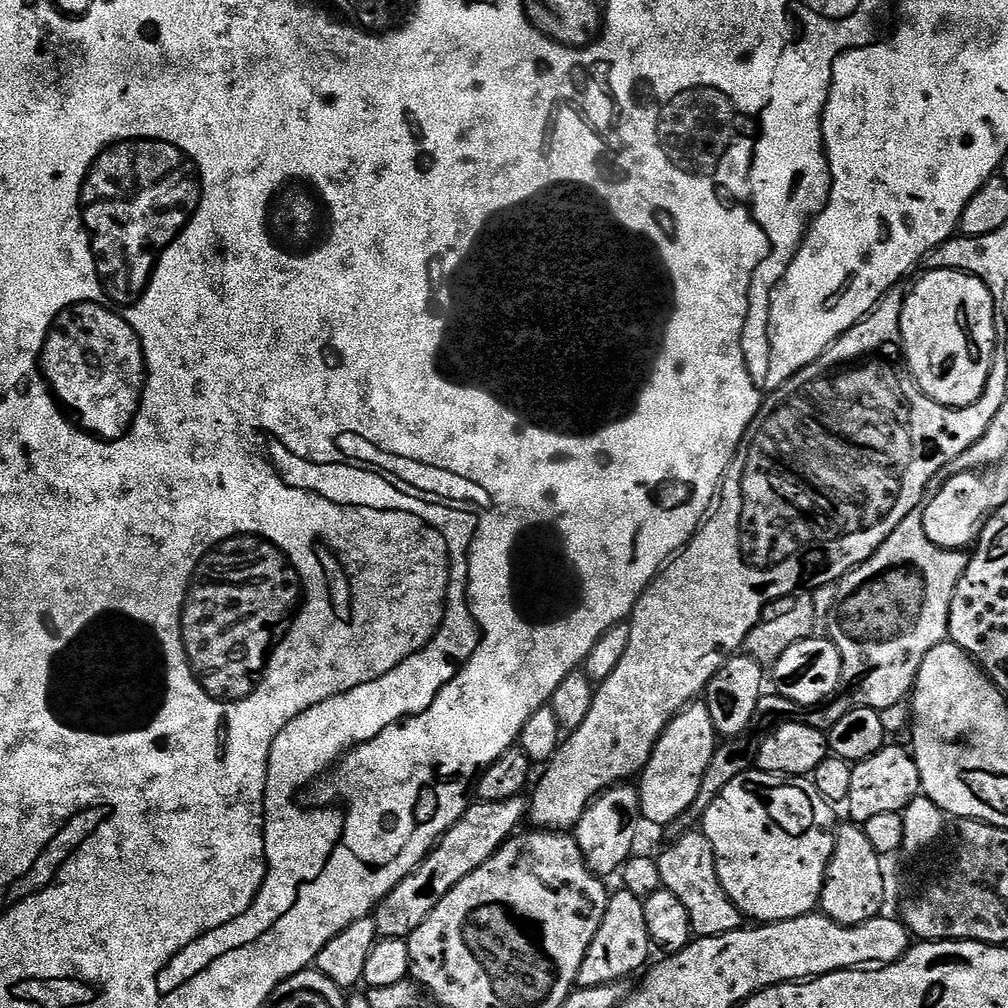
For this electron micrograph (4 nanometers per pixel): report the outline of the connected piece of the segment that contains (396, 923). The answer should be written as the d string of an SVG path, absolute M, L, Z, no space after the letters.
M523 795L502 802L480 800L469 803L462 818L458 818L458 822L454 822L454 826L450 826L450 830L437 840L425 860L406 878L402 878L402 882L398 882L386 898L382 898L374 913L377 937L407 940L412 936L414 930L430 918L434 906L438 906L438 902L442 902L442 898L446 898L446 894L450 894L462 878L474 874L478 866L485 864L510 839L529 812L529 801Z

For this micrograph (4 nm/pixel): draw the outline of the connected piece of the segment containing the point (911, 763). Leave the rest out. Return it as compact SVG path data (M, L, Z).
M885 746L865 760L858 760L852 764L852 777L850 778L850 794L846 801L846 809L855 823L863 826L870 818L878 814L891 812L903 813L906 806L915 796L921 795L920 775L916 758L907 747L891 748Z

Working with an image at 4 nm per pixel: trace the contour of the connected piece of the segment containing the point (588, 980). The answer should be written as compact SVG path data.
M623 890L613 891L606 914L602 918L602 926L598 926L598 934L594 934L594 942L590 942L586 958L582 958L582 970L578 970L577 985L581 988L593 988L627 981L627 976L634 975L636 971L639 973L649 963L648 955L651 952L654 952L654 945L650 930L646 930L643 899Z

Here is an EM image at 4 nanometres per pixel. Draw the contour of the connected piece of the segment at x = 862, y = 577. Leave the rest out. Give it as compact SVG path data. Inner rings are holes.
M923 507L910 510L902 522L878 546L874 555L859 564L857 568L845 574L838 581L836 587L836 601L832 611L828 613L826 621L827 639L838 646L838 654L842 654L842 678L840 679L839 693L832 697L827 703L815 704L813 708L803 708L789 700L781 700L772 694L760 697L758 710L754 710L754 718L750 722L748 731L741 736L728 738L717 747L714 758L710 758L710 766L706 766L706 774L702 774L702 790L698 790L698 798L692 804L691 811L702 814L722 794L723 788L728 783L734 782L738 774L749 771L755 765L756 751L760 748L761 737L759 734L773 732L780 728L785 722L793 724L809 724L821 730L827 730L842 718L844 712L855 708L881 709L886 706L894 706L898 701L905 699L911 693L915 683L918 670L922 666L922 658L934 650L934 646L945 643L949 639L948 619L950 618L950 602L954 598L954 590L962 578L962 574L968 565L969 553L964 550L953 550L951 548L940 548L926 538L926 526L924 525Z

